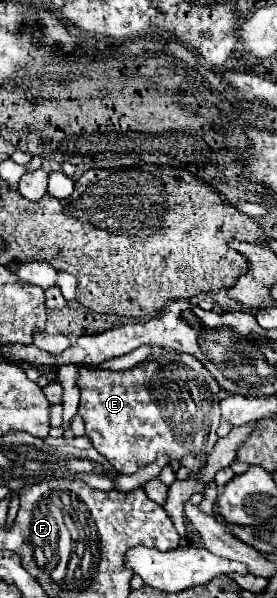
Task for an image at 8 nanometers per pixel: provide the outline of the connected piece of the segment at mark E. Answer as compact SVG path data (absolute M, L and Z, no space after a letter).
M167 353L127 371L79 367L77 387L81 389L79 415L85 421L85 435L119 473L131 475L153 463L157 451L166 451L169 461L179 461L195 479L205 465L199 458L207 455L193 451L210 452L219 439L215 431L221 417L221 387L191 355Z

